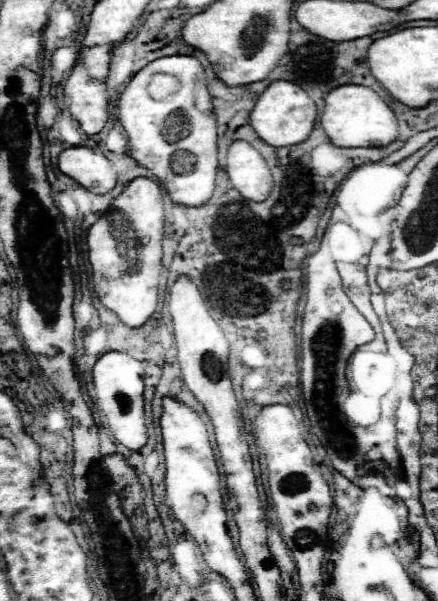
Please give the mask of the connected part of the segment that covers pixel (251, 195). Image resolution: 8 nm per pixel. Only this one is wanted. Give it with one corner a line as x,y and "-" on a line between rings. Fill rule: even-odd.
236,140
228,148
228,168
232,186
248,200
264,202
272,190
272,176
268,178
268,164
262,154
244,140

